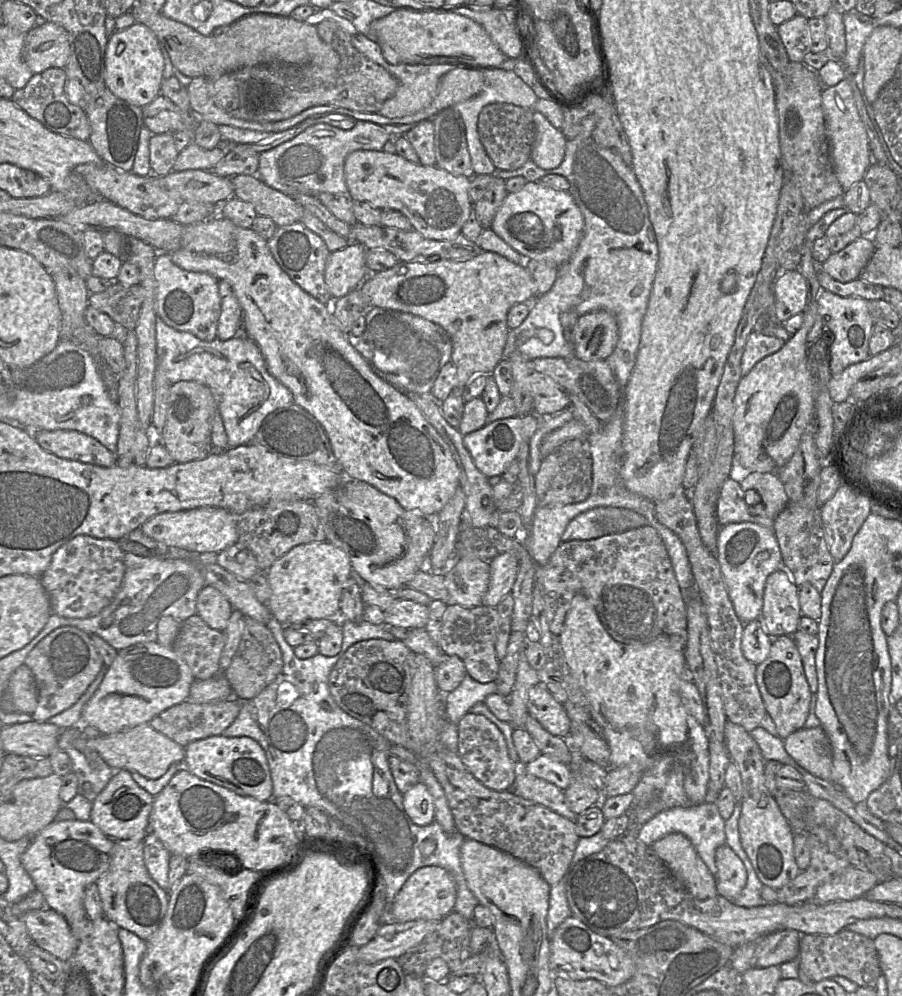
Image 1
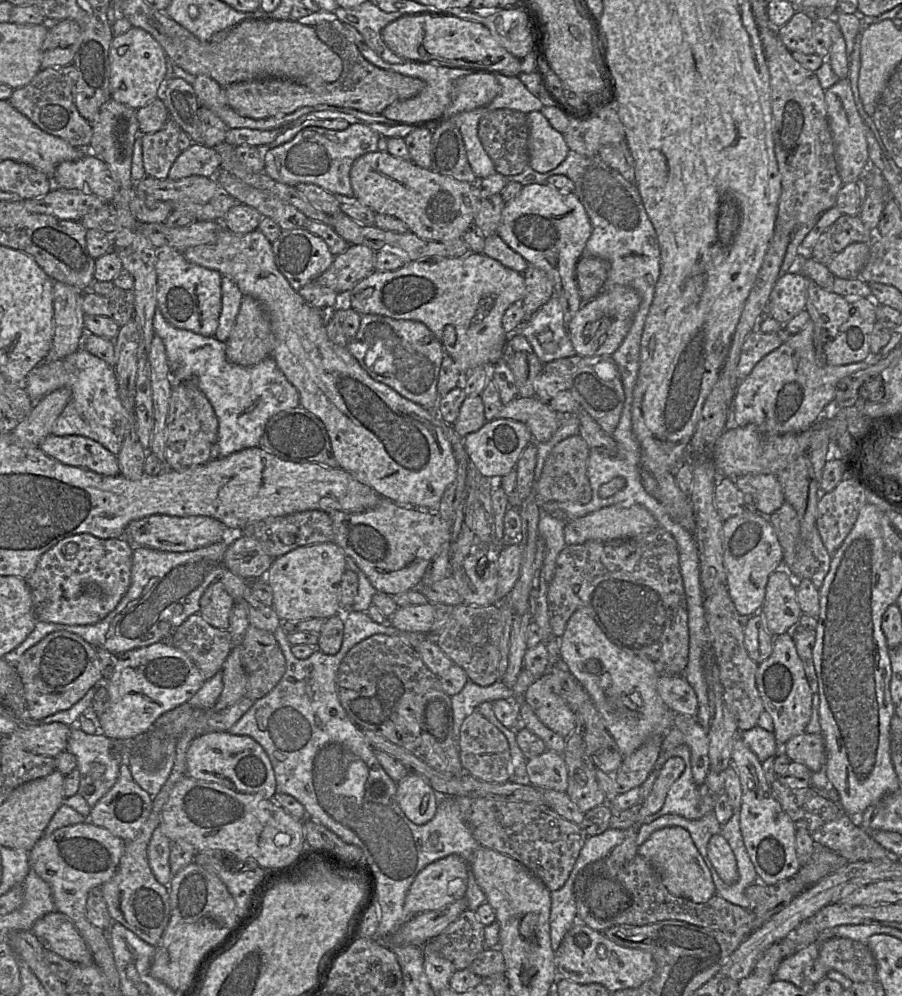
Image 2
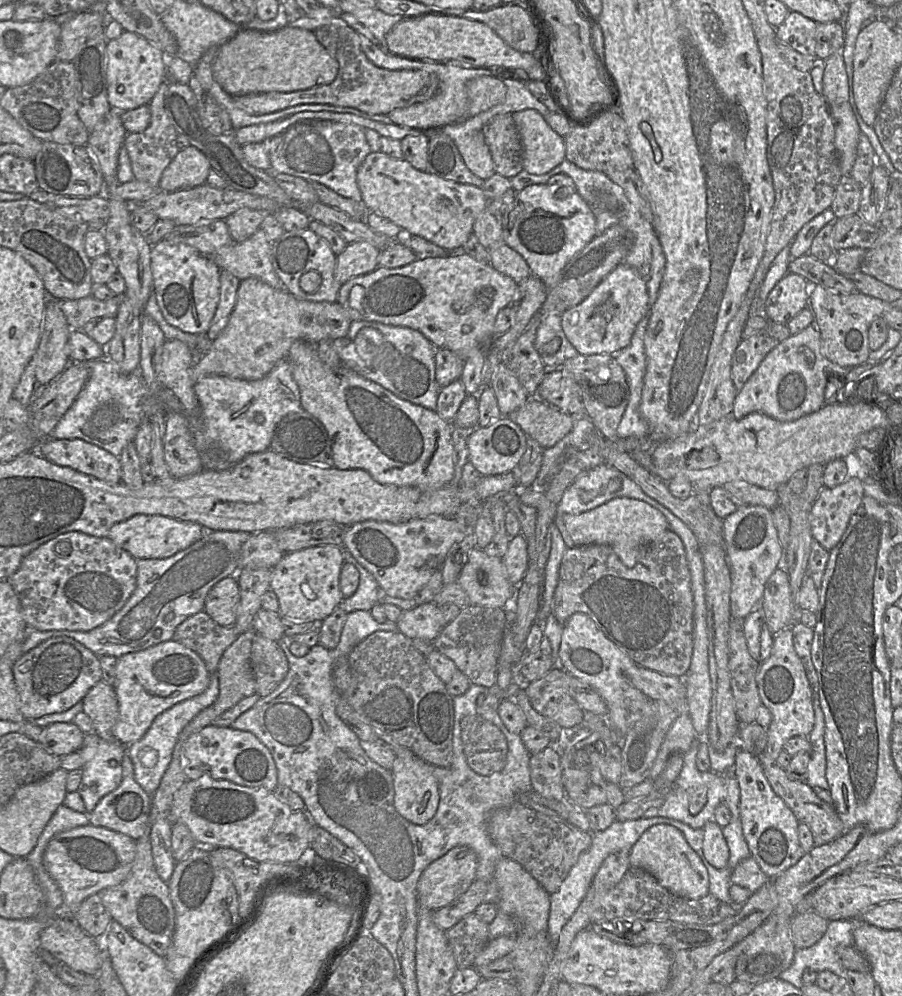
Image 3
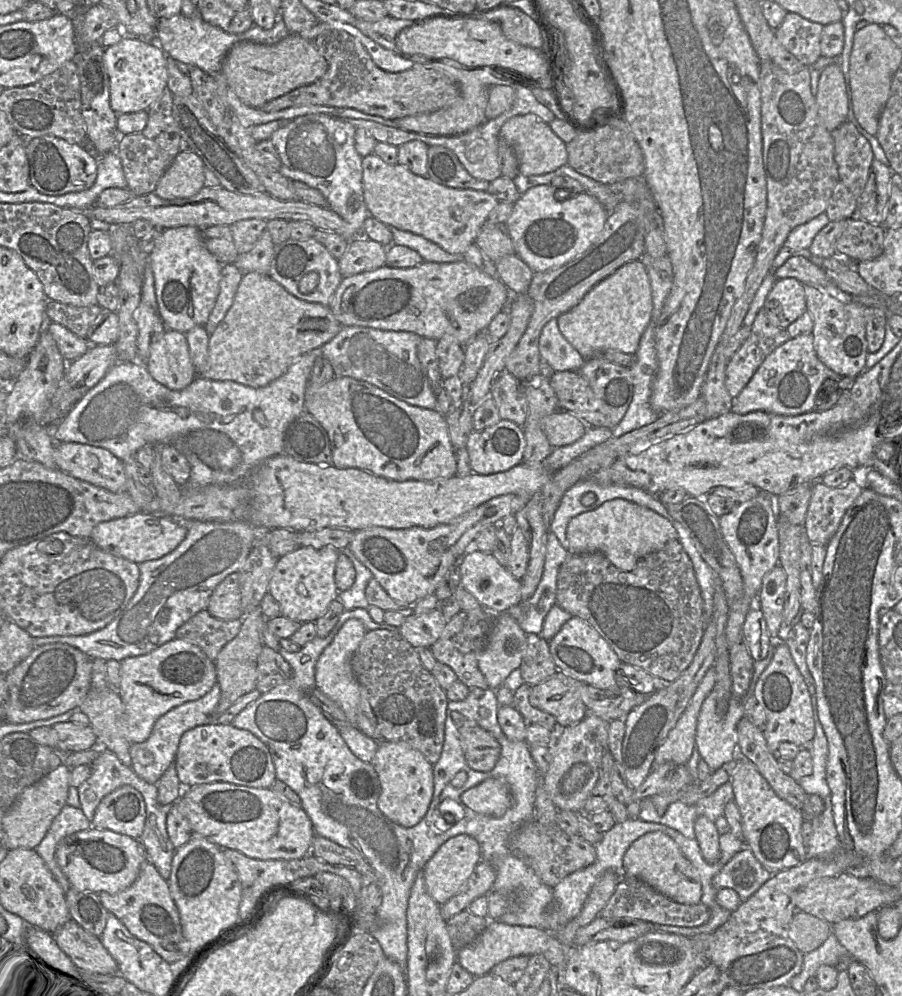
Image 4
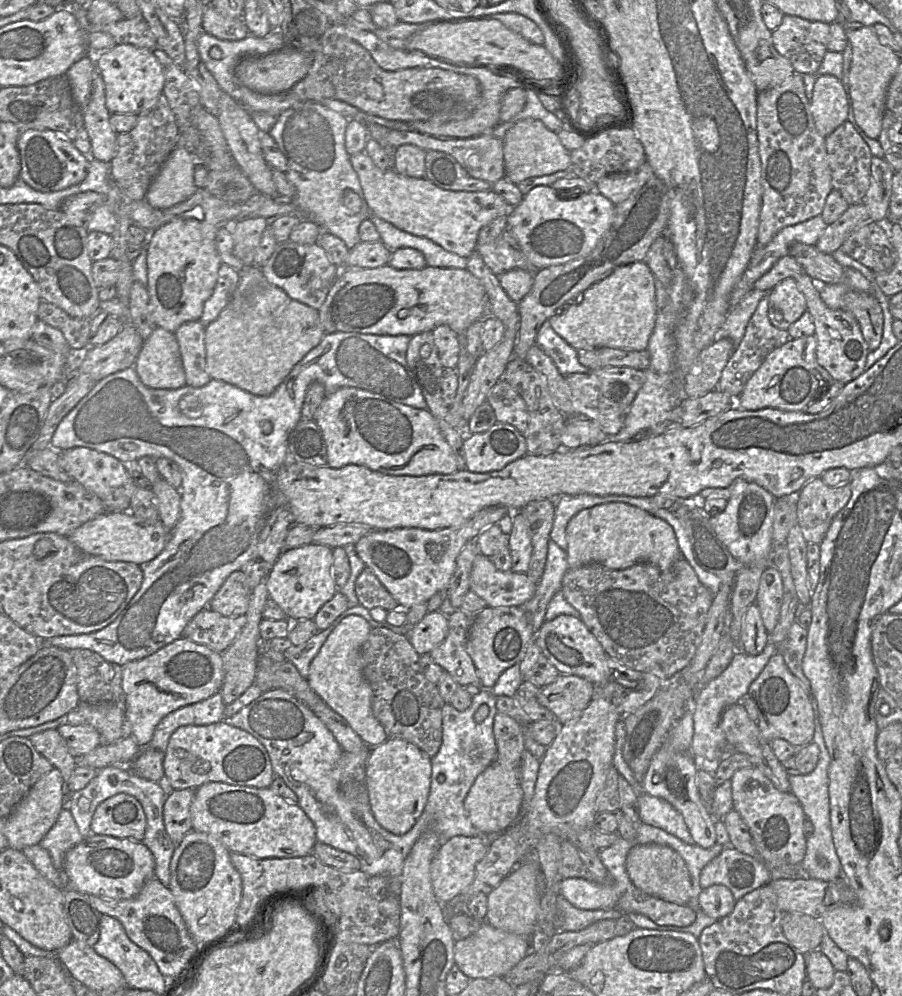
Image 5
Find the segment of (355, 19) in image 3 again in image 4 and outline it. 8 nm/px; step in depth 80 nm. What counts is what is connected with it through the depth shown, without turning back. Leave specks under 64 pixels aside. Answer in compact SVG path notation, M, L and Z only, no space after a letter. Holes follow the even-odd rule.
M388 15L376 22L357 19L355 27L382 47L391 51L397 51L396 36L402 29L412 26L414 23L415 21L412 20L396 19Z

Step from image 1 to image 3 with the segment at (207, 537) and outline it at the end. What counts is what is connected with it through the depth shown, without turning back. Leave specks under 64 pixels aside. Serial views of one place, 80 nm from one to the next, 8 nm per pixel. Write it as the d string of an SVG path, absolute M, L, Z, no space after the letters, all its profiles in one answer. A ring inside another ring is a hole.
M137 514L113 525L108 538L135 559L163 559L188 548L201 539L205 531L206 529L198 523L180 521L162 515Z

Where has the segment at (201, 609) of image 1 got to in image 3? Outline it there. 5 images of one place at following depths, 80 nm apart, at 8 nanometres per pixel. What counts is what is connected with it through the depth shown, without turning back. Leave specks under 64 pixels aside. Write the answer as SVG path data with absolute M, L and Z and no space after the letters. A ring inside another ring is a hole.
M236 575L217 582L208 592L204 611L219 625L235 625L237 606L240 601L240 589Z

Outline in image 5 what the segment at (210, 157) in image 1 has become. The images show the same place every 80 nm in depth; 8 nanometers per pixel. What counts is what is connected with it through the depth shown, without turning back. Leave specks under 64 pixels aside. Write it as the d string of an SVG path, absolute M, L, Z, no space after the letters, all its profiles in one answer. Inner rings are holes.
M176 146L151 182L145 200L157 209L186 201L197 190L194 168L194 155Z

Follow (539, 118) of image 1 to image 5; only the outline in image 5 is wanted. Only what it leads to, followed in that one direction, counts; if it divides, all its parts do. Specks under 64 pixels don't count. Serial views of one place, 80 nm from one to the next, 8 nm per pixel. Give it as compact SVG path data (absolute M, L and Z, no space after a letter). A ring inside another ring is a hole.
M534 118L520 120L506 132L503 154L505 177L516 185L527 178L570 170L570 151L563 146L557 132L548 129L542 121Z

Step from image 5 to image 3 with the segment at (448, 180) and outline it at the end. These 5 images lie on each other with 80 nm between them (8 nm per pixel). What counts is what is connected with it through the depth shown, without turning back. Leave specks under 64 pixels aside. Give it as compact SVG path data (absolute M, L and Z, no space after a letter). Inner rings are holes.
M442 131L429 138L426 171L445 180L479 188L485 181L469 170L453 140Z

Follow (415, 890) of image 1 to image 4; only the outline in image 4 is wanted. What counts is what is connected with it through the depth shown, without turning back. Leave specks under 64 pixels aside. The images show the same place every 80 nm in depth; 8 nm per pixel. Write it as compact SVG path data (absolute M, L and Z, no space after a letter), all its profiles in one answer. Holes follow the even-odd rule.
M459 834L444 842L423 868L429 895L443 905L458 894L481 860L479 843L470 835Z

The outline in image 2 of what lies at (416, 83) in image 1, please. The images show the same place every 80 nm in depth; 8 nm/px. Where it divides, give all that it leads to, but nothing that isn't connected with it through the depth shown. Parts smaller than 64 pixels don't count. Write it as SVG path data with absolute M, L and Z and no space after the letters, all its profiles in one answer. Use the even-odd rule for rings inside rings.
M407 62L407 64L396 66L394 64L387 66L387 70L399 74L415 77L425 82L425 88L415 97L398 101L381 113L386 118L399 123L411 125L423 125L428 122L439 122L447 117L447 108L452 100L453 82L459 77L473 74L471 68L456 68L446 66L436 66L424 62Z

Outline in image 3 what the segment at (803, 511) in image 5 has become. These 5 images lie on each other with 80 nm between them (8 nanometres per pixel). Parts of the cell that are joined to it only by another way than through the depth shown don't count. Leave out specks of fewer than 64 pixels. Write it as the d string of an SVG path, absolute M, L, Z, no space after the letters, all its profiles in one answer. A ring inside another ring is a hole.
M849 477L833 488L823 487L810 509L809 521L813 540L830 552L841 540L864 496L863 482L857 477Z

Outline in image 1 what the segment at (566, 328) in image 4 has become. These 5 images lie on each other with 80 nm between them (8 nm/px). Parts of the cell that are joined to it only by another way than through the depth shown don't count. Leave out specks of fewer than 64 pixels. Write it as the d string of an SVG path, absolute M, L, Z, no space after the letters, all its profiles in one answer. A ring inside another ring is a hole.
M598 310L578 317L574 328L574 354L583 361L605 360L618 342L613 314Z

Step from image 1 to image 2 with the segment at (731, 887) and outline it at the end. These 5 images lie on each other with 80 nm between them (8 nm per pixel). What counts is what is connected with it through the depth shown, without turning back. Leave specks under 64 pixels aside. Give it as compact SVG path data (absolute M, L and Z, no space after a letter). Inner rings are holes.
M713 835L708 843L707 854L720 878L727 884L738 880L737 861L733 850L723 835Z

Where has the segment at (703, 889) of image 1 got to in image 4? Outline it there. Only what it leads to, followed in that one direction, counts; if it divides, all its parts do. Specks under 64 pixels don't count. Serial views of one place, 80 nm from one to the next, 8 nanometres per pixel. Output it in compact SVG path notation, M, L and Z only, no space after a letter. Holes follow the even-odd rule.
M661 831L648 832L635 840L627 849L623 864L627 876L640 879L671 900L681 904L698 904L701 901L702 887L697 869L674 839Z

